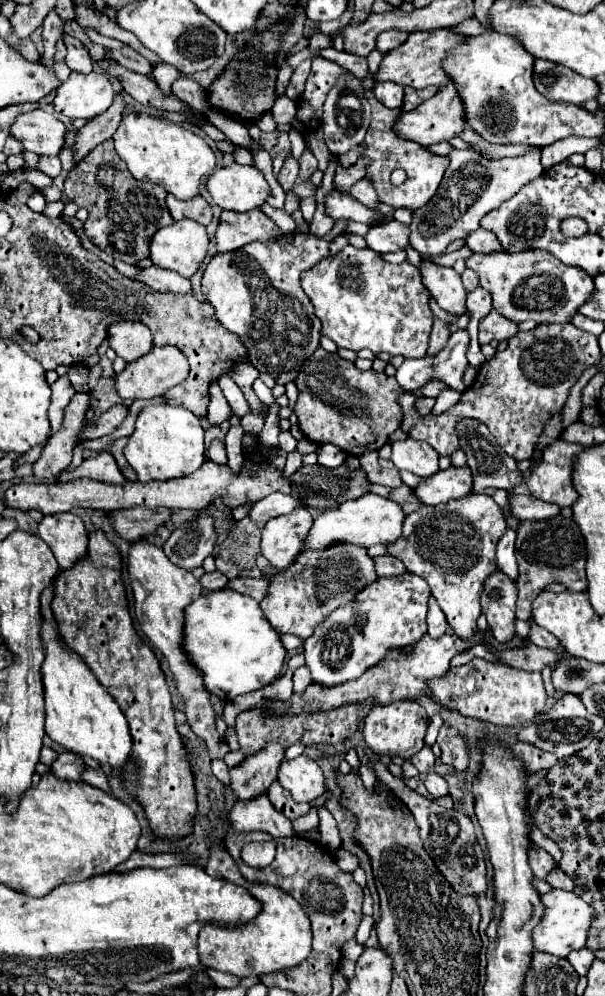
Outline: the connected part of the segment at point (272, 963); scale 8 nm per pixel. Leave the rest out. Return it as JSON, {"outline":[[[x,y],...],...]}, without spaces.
{"outline":[[[214,845],[210,851],[206,871],[212,877],[222,877],[236,885],[242,883],[256,899],[262,901],[262,913],[254,921],[250,921],[244,927],[238,927],[234,931],[226,931],[226,929],[214,927],[214,925],[204,925],[200,931],[200,939],[198,939],[198,953],[200,953],[202,965],[212,967],[216,971],[236,975],[238,979],[244,979],[244,977],[262,977],[266,973],[276,973],[282,969],[298,967],[310,955],[310,951],[312,951],[310,919],[306,917],[302,907],[290,895],[286,895],[284,891],[278,891],[276,887],[246,883],[246,879],[242,879],[240,871],[238,871],[234,859],[228,855],[228,851],[224,851],[218,845]]]}

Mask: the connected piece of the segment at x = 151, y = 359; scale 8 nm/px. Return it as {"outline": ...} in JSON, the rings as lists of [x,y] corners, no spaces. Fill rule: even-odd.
{"outline":[[[172,345],[152,347],[150,353],[146,353],[138,361],[128,363],[126,369],[120,375],[116,375],[116,389],[122,399],[130,399],[130,401],[142,399],[142,397],[156,397],[156,395],[164,395],[170,387],[182,383],[186,379],[188,371],[190,371],[190,367],[188,367],[186,355],[182,351],[178,351]]]}

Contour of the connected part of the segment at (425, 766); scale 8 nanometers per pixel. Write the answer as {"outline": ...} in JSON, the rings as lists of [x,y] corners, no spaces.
{"outline":[[[426,745],[420,753],[416,753],[410,761],[416,765],[416,769],[420,771],[420,775],[430,773],[430,771],[432,771],[432,767],[436,765],[436,757],[434,757],[434,753],[432,753],[432,749],[430,749],[428,745]]]}

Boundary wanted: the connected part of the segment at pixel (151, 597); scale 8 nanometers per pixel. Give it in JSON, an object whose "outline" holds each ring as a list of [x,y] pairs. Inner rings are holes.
{"outline":[[[138,541],[130,549],[128,573],[134,589],[136,619],[140,621],[146,637],[164,653],[168,661],[168,667],[174,675],[174,683],[186,707],[188,725],[192,727],[196,737],[204,741],[212,759],[224,759],[224,755],[230,749],[216,731],[216,717],[210,703],[210,693],[206,691],[204,679],[202,679],[204,673],[200,673],[200,669],[188,659],[188,653],[184,651],[184,643],[182,643],[184,641],[184,609],[188,607],[188,603],[192,603],[196,597],[202,595],[202,587],[198,579],[190,571],[176,567],[172,561],[168,561],[164,551],[148,541]]]}

